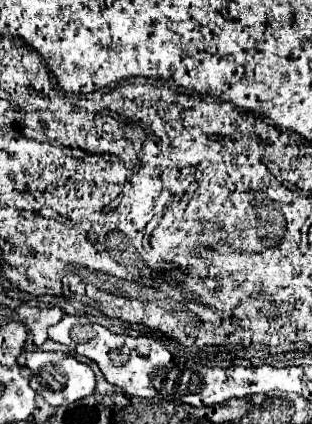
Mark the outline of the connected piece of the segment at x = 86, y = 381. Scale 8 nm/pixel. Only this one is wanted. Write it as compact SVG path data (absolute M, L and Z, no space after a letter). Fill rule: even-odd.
M23 351L19 355L19 363L29 367L33 377L31 377L31 387L45 397L45 401L53 407L59 405L69 405L77 399L83 399L87 395L91 395L95 391L95 373L91 369L91 365L77 361L73 355L61 353L61 351Z

